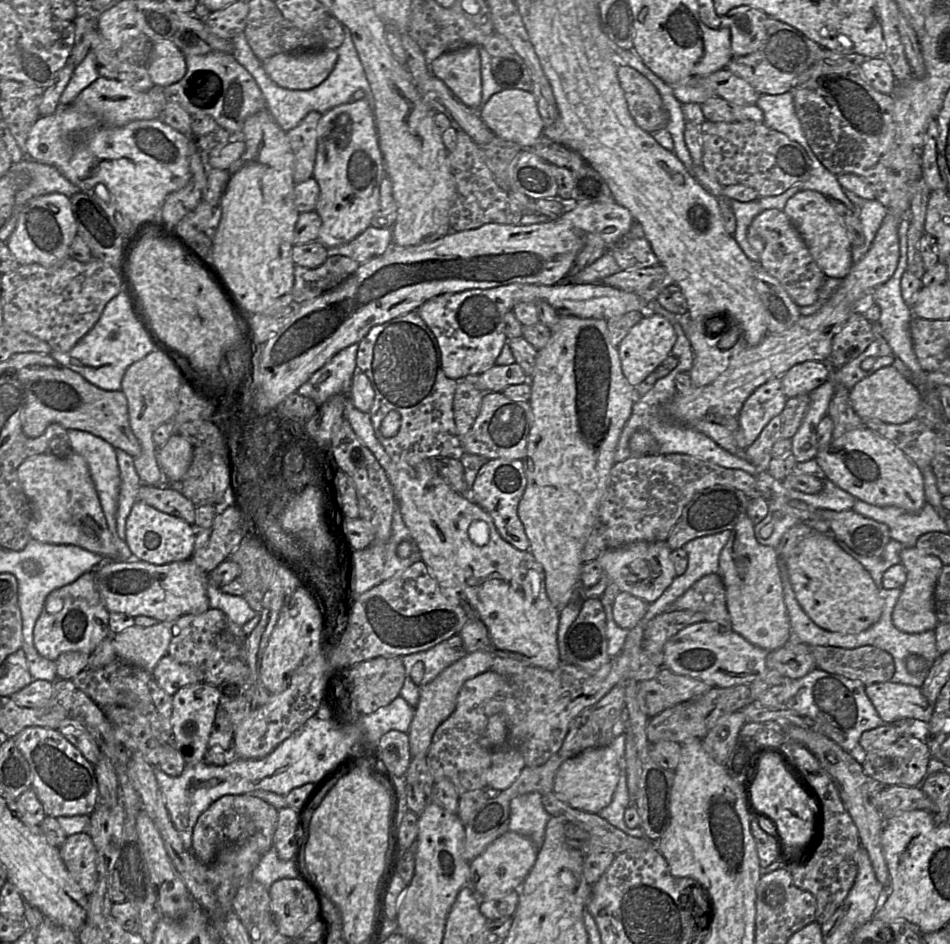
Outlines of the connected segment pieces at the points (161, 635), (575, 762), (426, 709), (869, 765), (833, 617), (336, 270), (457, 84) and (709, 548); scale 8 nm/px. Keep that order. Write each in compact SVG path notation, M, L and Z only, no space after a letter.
M174 620L151 627L132 626L113 635L112 646L118 659L151 673L167 655Z
M610 746L590 749L560 765L555 774L553 792L575 809L597 814L611 803L619 775L617 756Z
M486 649L467 653L420 689L419 700L414 708L413 719L408 731L412 757L426 758L436 729L454 712L458 694L464 683L477 675L489 671L494 657L499 656L493 655Z
M902 736L885 749L867 752L861 766L880 783L915 787L926 777L930 758L926 742Z
M813 532L804 538L788 559L788 570L797 601L820 628L841 634L858 634L880 619L884 602L876 584L868 571L842 549L831 533Z
M331 256L317 268L295 265L293 304L301 305L340 285L360 264L344 256Z
M466 46L440 55L429 64L430 73L440 79L466 106L478 109L481 104L481 46Z
M727 530L686 543L682 547L688 555L686 571L676 576L664 593L648 605L646 614L638 625L647 625L655 616L666 612L676 599L702 577L718 573L720 553L730 535L731 531Z

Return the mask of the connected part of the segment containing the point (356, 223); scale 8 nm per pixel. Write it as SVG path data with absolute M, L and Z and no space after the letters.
M366 98L337 105L324 112L317 125L317 150L312 178L319 186L315 211L321 219L318 241L326 248L346 244L368 227L380 204L380 185L384 178L373 111Z

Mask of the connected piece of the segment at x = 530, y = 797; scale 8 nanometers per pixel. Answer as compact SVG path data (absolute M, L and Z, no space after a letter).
M522 794L510 802L509 830L530 838L538 852L550 817L542 804L541 794Z

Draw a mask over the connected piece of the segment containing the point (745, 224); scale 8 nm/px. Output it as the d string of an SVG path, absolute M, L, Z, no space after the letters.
M728 200L728 203L736 217L737 225L734 233L734 239L752 262L758 262L759 256L748 242L748 229L753 219L764 209L760 204L754 201L740 202Z

